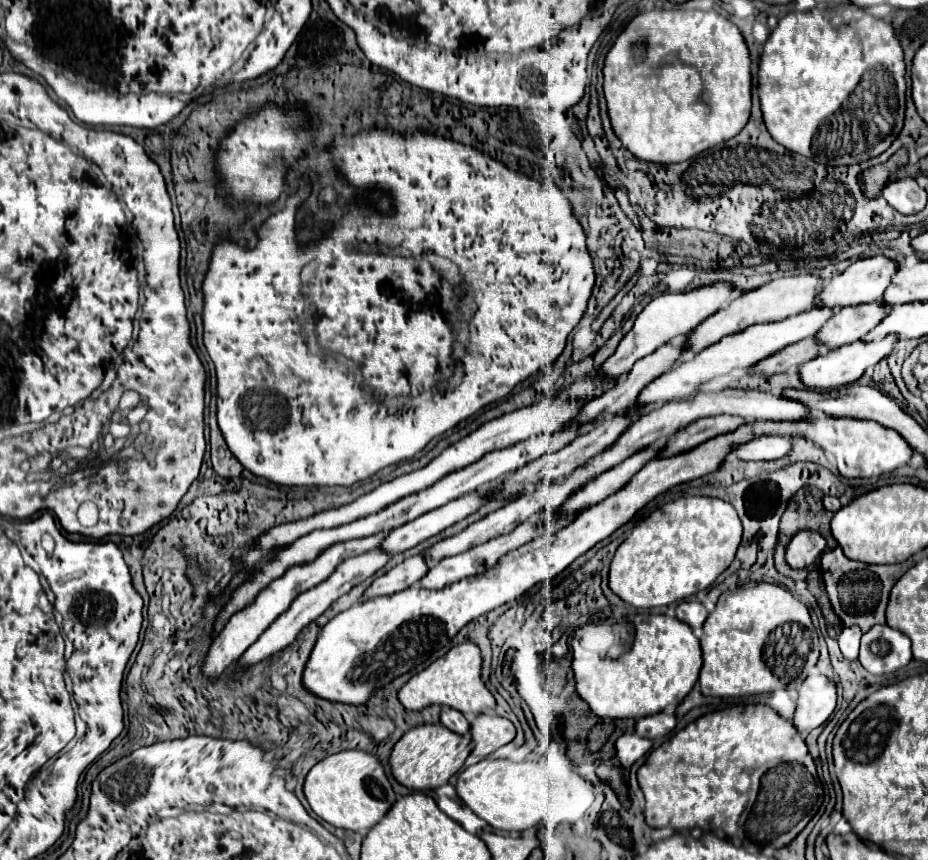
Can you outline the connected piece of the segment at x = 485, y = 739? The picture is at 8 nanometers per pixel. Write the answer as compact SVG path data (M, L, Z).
M494 710L480 714L468 712L464 716L469 721L472 732L471 752L478 758L490 756L494 750L508 744L516 736L516 728L512 726L512 722L502 716L496 716Z

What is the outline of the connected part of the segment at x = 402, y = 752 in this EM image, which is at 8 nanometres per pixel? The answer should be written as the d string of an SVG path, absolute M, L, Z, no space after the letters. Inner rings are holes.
M422 724L396 742L390 754L392 776L410 790L434 790L460 772L470 754L470 736L460 736L442 724Z

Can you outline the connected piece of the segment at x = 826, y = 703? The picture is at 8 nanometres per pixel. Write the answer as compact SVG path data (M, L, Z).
M810 674L798 690L798 708L794 726L798 732L810 732L824 724L836 708L836 686L822 674Z

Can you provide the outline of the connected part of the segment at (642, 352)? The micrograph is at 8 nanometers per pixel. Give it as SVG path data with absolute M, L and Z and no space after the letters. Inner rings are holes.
M712 284L712 286L702 286L702 288L696 288L696 290L690 290L690 292L682 292L682 294L662 294L658 298L654 298L638 314L634 328L622 338L616 352L600 366L600 370L598 370L600 376L612 378L612 380L626 376L632 370L636 360L652 354L656 348L668 344L670 340L674 340L678 336L686 336L702 320L706 320L708 316L712 316L714 312L724 308L736 296L738 296L738 290L734 290L730 284Z

